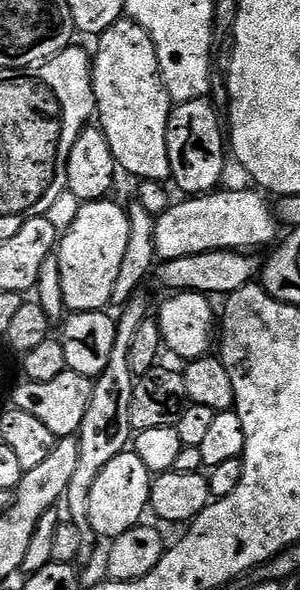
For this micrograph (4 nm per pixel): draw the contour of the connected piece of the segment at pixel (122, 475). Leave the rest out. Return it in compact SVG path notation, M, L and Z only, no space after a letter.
M134 450L117 454L101 474L97 474L97 482L93 482L93 490L89 490L89 522L96 537L114 538L125 534L125 530L135 528L148 515L151 503L152 472L137 458Z

